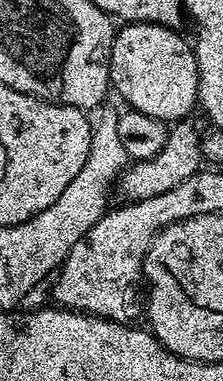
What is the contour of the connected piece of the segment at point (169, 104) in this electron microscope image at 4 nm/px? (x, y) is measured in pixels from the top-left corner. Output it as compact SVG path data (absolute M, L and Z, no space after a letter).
M134 21L115 30L110 51L111 88L127 108L137 109L165 123L183 121L200 100L196 50L175 29Z

